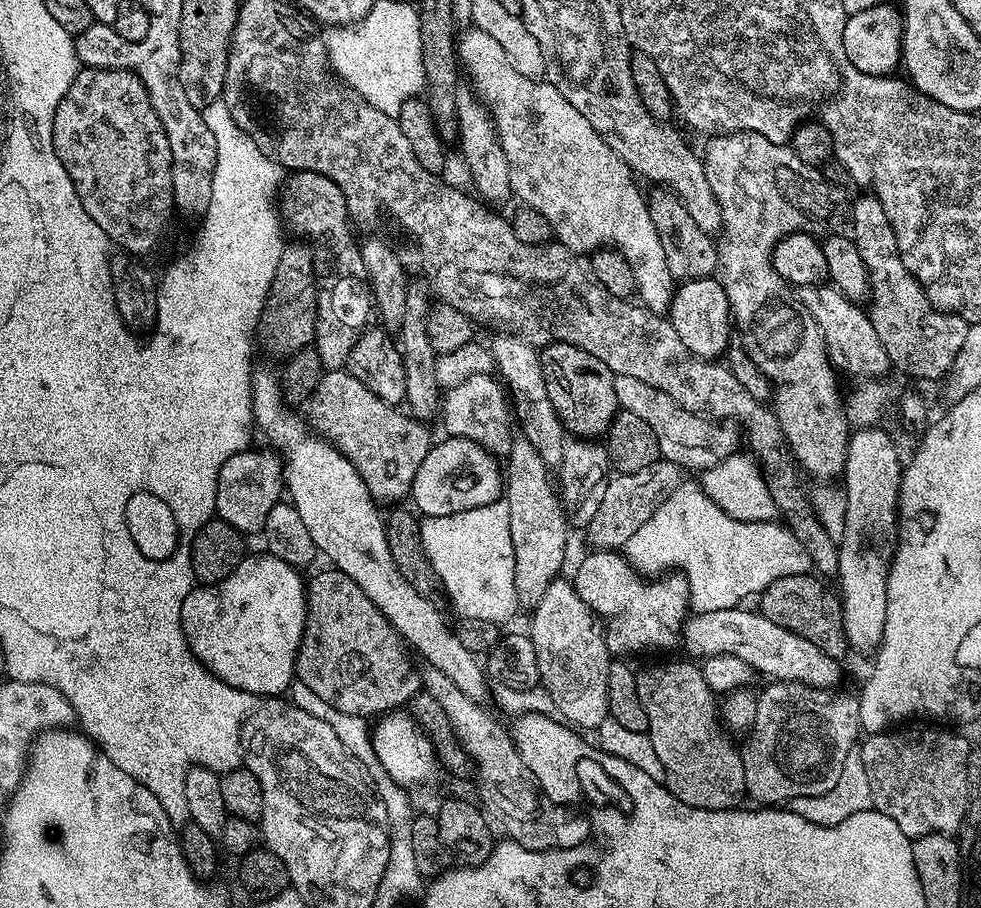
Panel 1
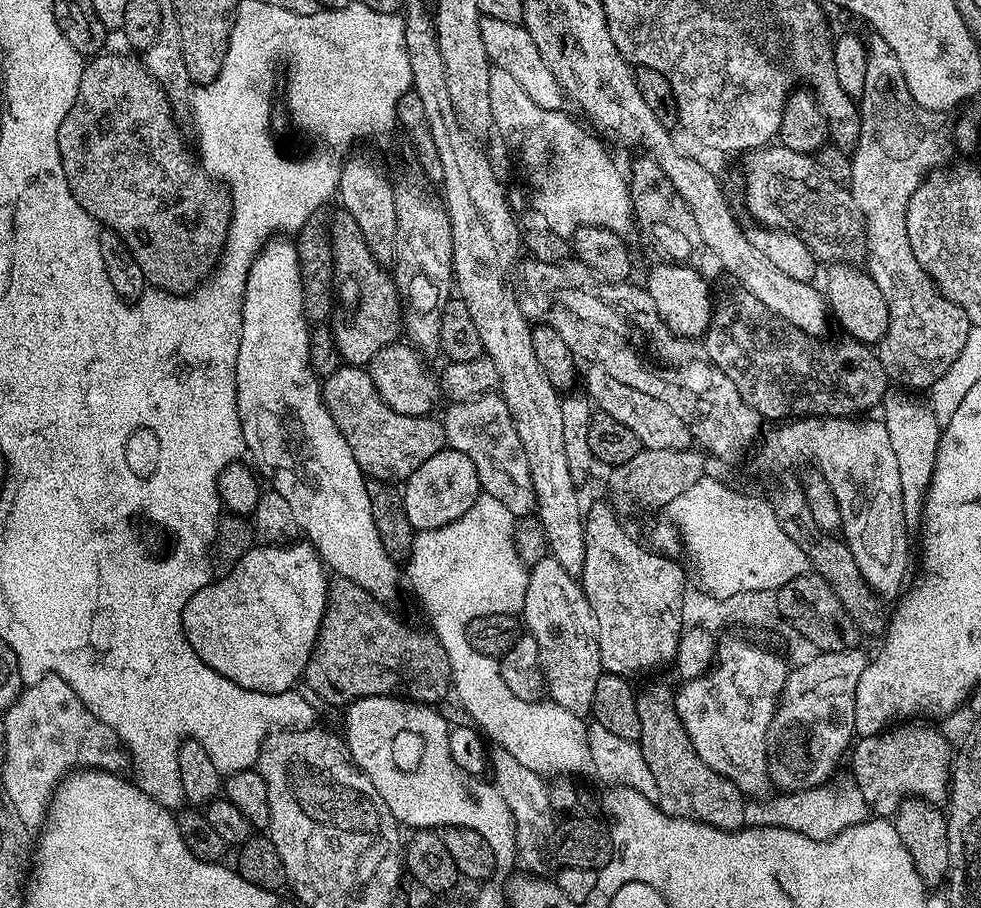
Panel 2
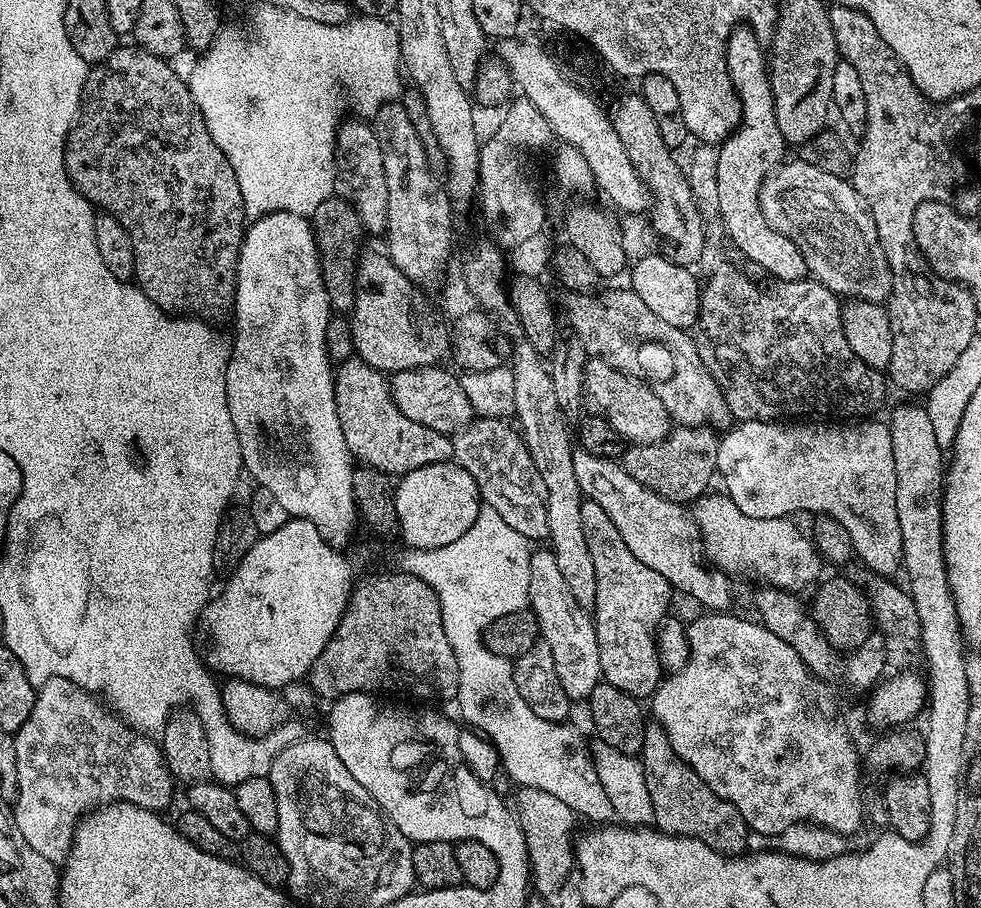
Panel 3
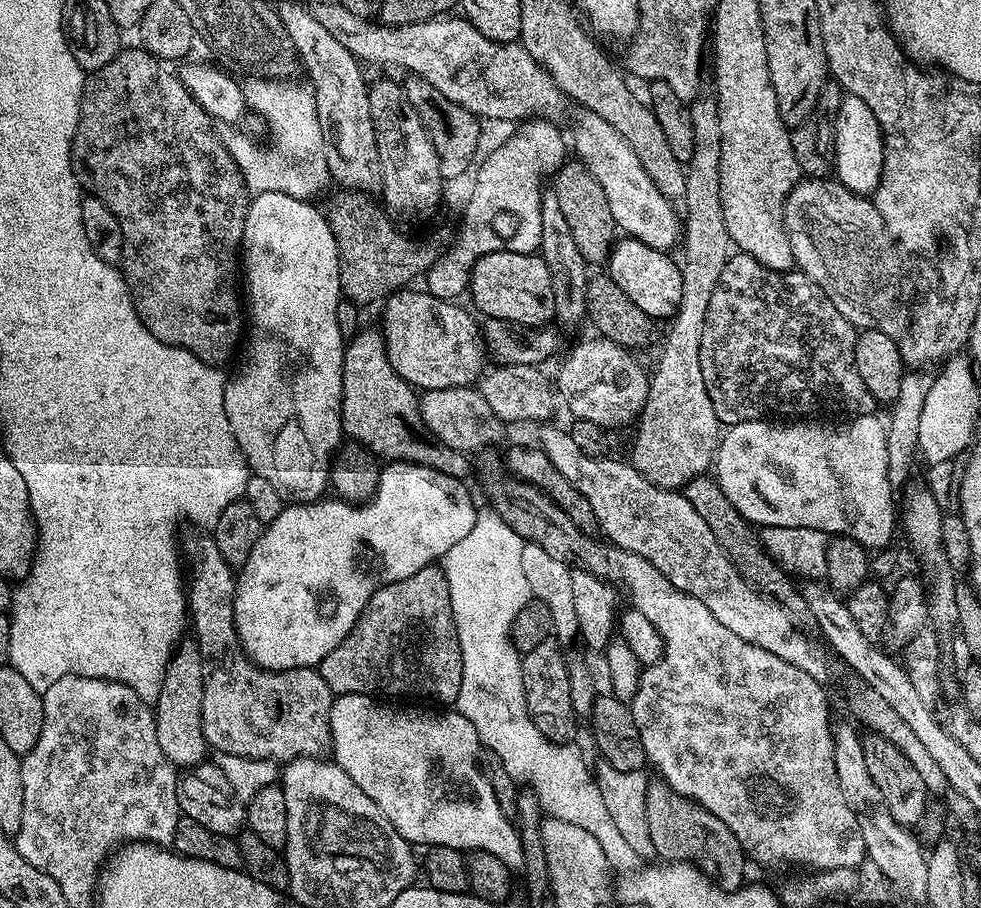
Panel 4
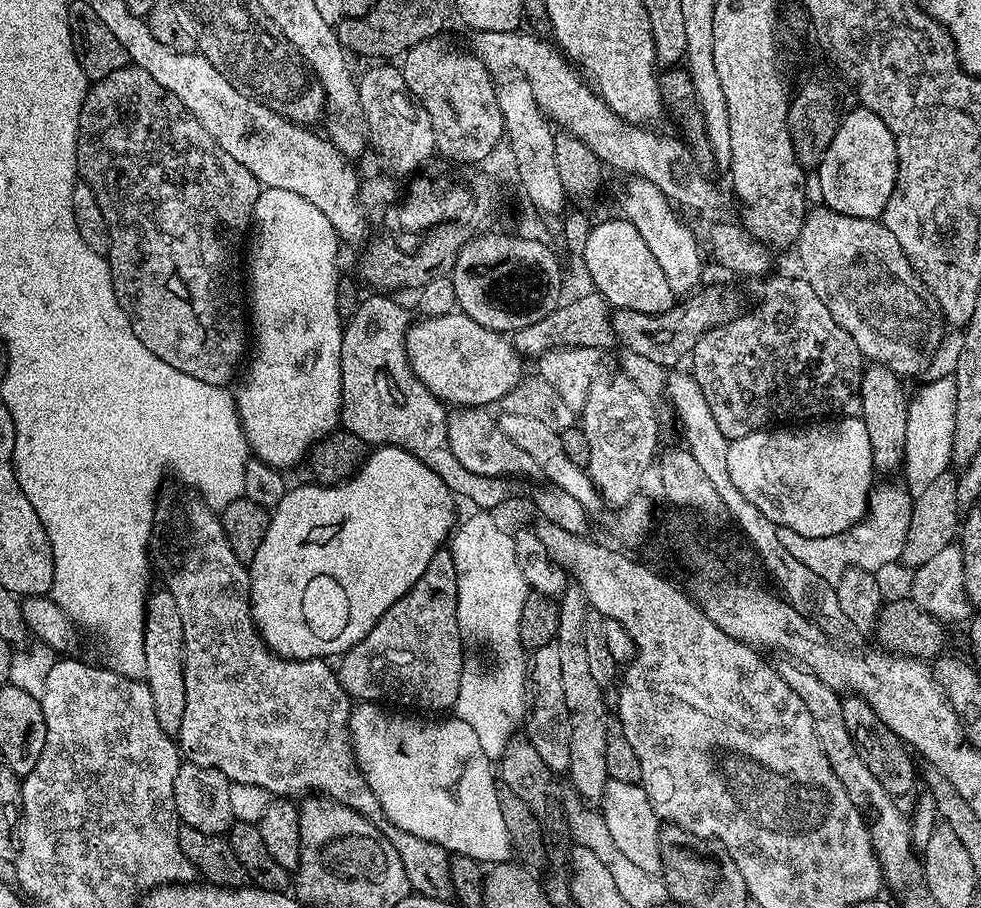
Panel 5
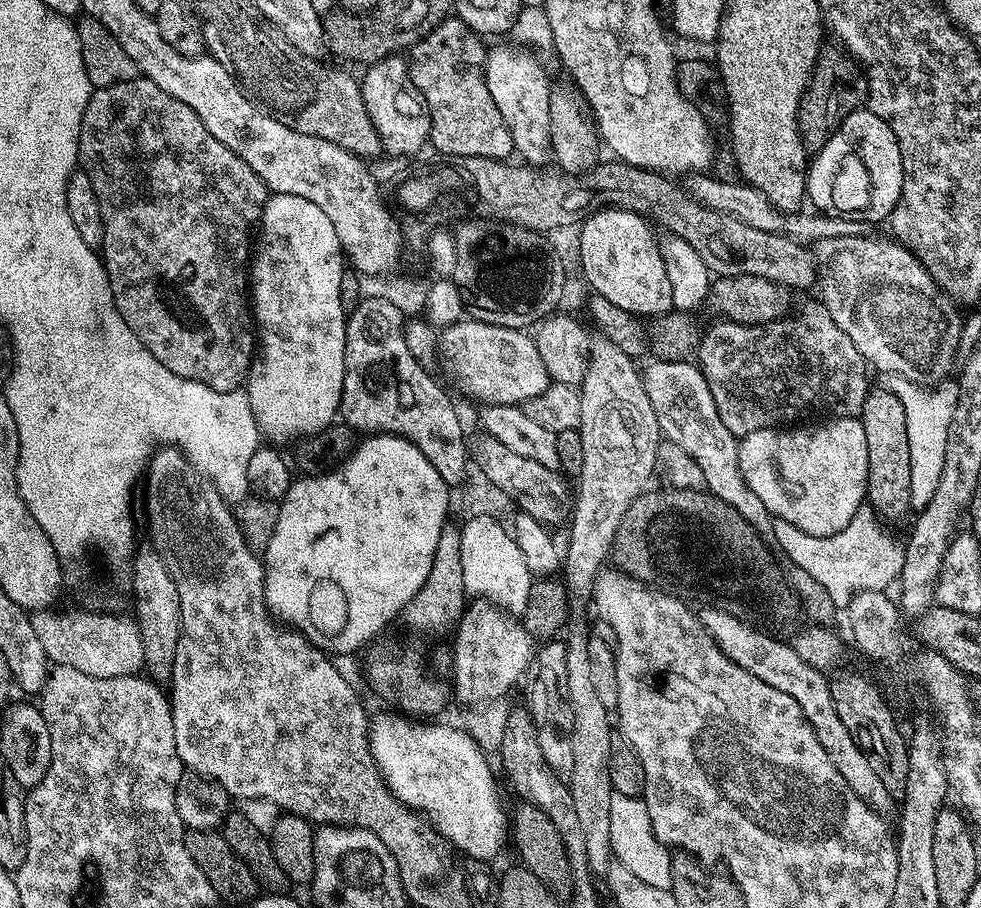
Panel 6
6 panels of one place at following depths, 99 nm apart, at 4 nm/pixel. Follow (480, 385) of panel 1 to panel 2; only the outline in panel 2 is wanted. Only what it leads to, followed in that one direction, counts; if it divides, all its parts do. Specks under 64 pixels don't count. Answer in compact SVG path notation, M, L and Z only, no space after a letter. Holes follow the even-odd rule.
M489 394L473 400L457 400L447 406L449 407L448 413L442 417L447 447L466 454L466 458L470 458L470 462L474 462L474 470L478 470L480 487L487 495L498 498L498 502L502 502L502 506L506 506L506 510L510 510L513 516L517 518L531 517L528 515L533 515L536 512L534 482L530 478L530 466L526 462L526 450L522 450L518 430L514 426L512 415L506 406L504 397L499 394Z

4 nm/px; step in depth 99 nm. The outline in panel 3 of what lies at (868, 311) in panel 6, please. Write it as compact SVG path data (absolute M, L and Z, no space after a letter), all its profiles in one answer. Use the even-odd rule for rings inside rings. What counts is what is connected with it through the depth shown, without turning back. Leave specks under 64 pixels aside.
M799 158L790 160L773 167L760 187L760 205L766 222L770 222L770 226L774 226L778 234L790 238L790 242L798 246L798 250L806 258L809 273L814 274L815 279L825 284L830 291L844 298L856 298L866 293L867 299L872 303L883 305L892 294L892 275L882 254L878 230L874 226L874 218L868 212L867 204L845 177L826 174L826 170L818 170L818 166L810 166Z

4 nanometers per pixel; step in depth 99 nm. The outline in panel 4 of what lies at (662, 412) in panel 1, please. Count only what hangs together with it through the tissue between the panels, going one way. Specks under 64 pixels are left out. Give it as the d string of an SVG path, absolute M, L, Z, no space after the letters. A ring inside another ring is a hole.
M595 338L596 340L584 340L581 344L576 344L573 346L572 350L569 352L568 357L565 358L564 361L560 364L560 373L557 374L556 380L554 376L554 384L558 389L559 395L562 397L564 395L564 400L568 403L568 412L569 417L578 419L578 420L589 420L590 422L594 422L595 424L599 424L601 428L605 430L611 430L611 428L620 428L623 424L631 425L633 421L639 417L640 412L644 409L644 403L646 402L646 398L648 397L648 382L650 379L649 373L644 372L644 368L639 364L638 361L635 360L633 353L629 351L629 349L624 348L620 344L615 344L613 340L605 340L603 338Z

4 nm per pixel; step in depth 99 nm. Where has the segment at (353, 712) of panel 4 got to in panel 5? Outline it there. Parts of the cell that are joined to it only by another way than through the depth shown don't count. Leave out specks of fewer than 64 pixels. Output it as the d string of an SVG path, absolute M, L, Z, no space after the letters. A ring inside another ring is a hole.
M360 702L353 707L348 719L356 766L364 775L374 798L378 798L385 821L395 828L406 830L406 834L434 841L450 854L474 858L481 865L505 863L506 821L498 806L498 776L493 761L482 751L474 730L468 723L455 718L419 720L408 715L416 714L401 714L376 702Z

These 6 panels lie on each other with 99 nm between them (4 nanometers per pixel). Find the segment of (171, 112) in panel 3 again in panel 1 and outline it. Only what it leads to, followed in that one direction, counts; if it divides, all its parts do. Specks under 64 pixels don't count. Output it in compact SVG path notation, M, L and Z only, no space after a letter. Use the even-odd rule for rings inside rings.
M91 66L81 67L72 80L70 90L58 102L56 113L54 114L54 126L52 127L52 145L58 154L58 162L66 170L66 174L72 179L74 190L86 209L86 214L102 226L102 230L108 235L109 241L117 249L123 250L137 258L144 258L147 252L152 252L156 248L156 243L164 236L164 231L168 228L168 223L172 220L172 211L177 211L175 192L172 189L172 155L170 154L170 142L166 138L166 130L162 126L162 118L158 118L158 110L150 102L150 94L146 86L140 79L126 68L93 68Z

